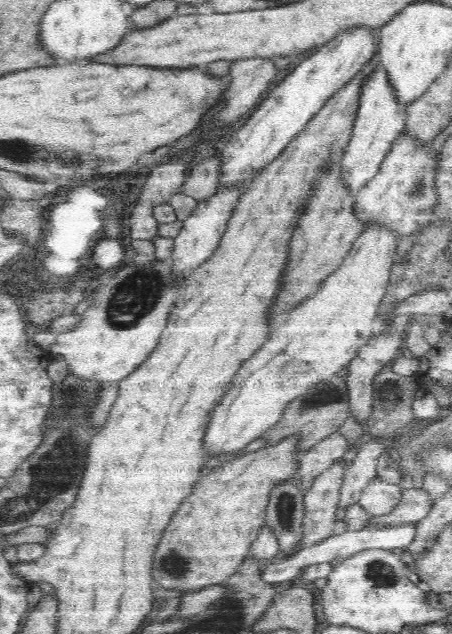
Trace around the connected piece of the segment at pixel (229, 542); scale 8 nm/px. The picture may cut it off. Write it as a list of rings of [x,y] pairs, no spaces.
[[[299,435],[288,436],[277,444],[244,453],[237,460],[213,470],[197,484],[193,494],[187,496],[173,514],[173,520],[159,541],[152,562],[155,586],[193,591],[220,584],[237,572],[238,566],[250,554],[249,546],[265,526],[265,508],[271,490],[285,480],[294,480],[300,468],[299,440]]]

